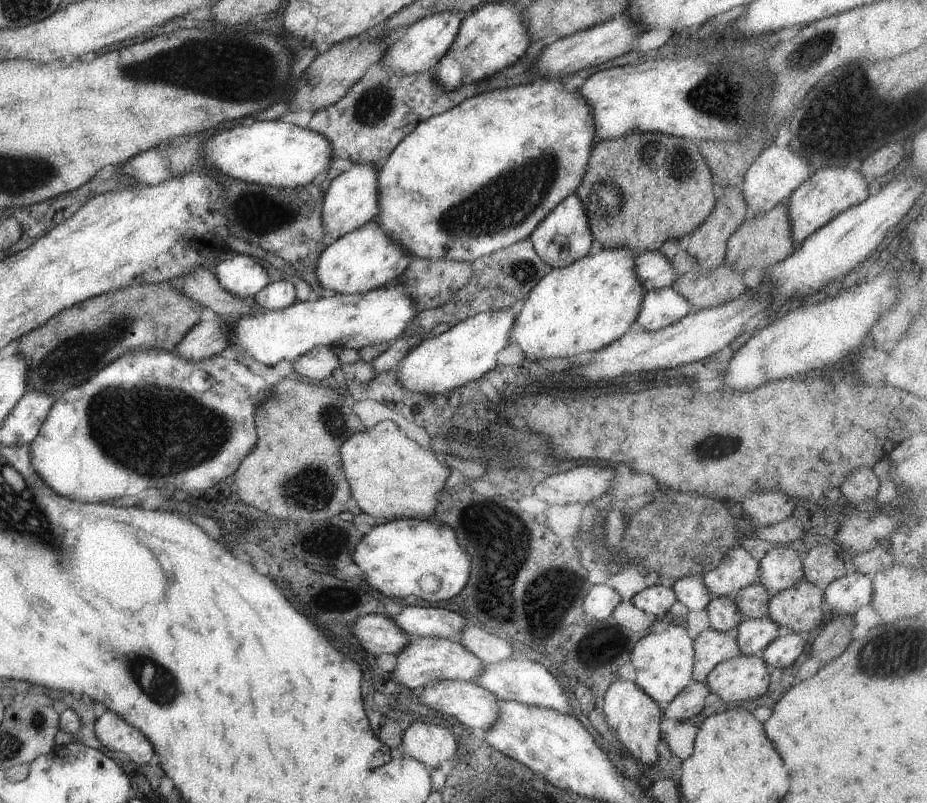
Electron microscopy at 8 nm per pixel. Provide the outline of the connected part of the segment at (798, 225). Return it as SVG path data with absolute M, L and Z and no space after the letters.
M827 166L810 174L805 182L794 188L787 198L787 216L791 226L791 240L795 246L840 212L854 204L861 204L869 196L865 180L865 176L861 176L856 169Z

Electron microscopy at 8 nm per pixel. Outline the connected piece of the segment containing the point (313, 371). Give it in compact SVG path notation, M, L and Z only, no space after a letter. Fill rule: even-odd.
M314 346L292 362L296 377L305 376L309 380L319 381L331 376L337 365L339 365L337 350L324 346Z

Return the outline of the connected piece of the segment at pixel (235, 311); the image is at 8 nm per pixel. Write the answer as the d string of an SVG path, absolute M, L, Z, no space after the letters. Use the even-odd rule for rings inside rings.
M202 265L195 266L182 280L179 290L206 312L239 318L259 310L252 298L237 298L231 296L229 291L225 292L215 275Z

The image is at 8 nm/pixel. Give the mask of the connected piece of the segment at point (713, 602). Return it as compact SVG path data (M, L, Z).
M728 595L709 599L704 610L707 614L707 620L709 620L709 627L726 633L732 633L743 617L735 604L733 596Z

